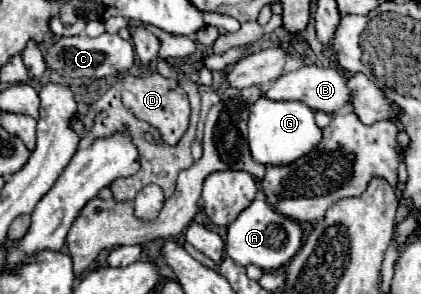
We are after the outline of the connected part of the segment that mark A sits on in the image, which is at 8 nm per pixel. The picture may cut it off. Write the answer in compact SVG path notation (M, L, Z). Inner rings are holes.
M256 197L238 217L228 225L226 255L236 265L258 265L264 271L286 265L302 245L302 227L298 221L276 213L262 197Z

